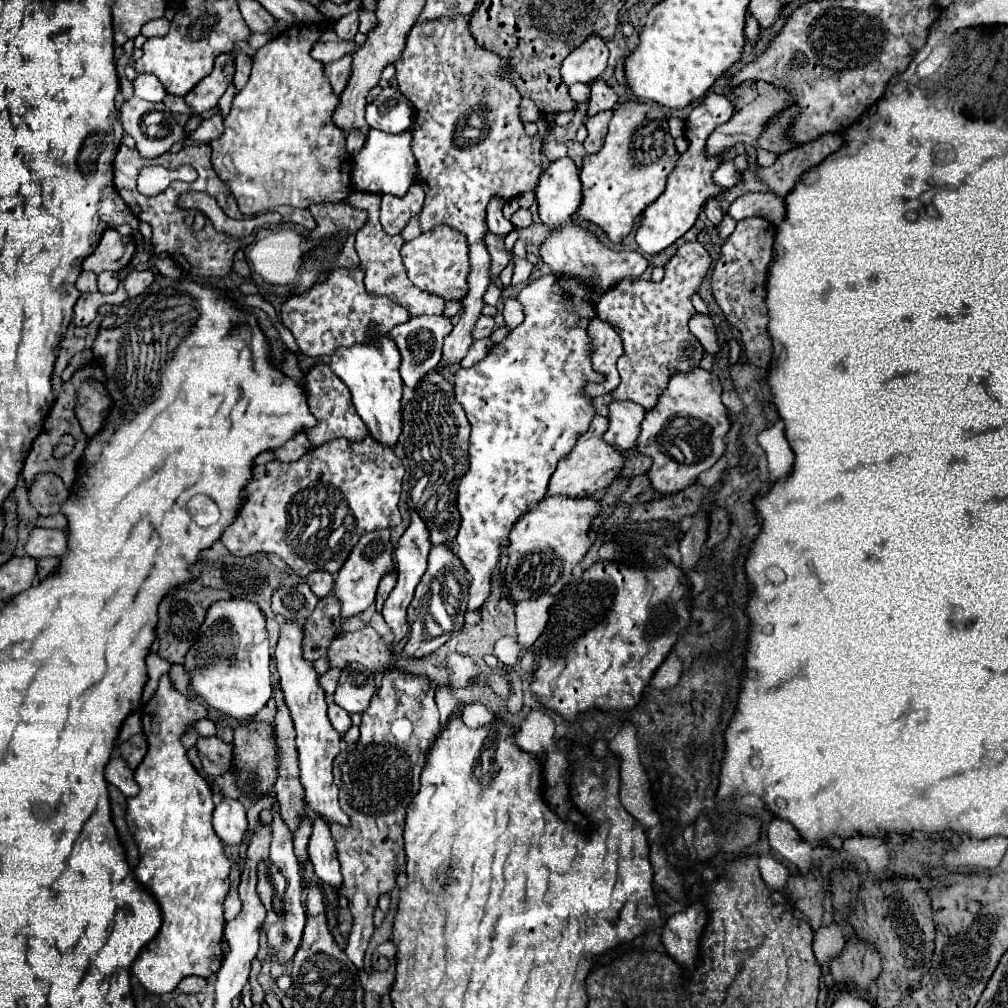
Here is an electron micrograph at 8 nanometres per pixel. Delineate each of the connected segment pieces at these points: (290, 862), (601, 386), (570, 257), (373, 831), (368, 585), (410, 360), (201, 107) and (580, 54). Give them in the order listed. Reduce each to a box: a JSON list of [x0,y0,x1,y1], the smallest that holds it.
[[257,803,305,963],[583,319,623,397],[535,157,647,303],[331,671,439,969],[333,529,393,619],[391,315,453,389],[185,55,235,115],[561,35,607,85]]

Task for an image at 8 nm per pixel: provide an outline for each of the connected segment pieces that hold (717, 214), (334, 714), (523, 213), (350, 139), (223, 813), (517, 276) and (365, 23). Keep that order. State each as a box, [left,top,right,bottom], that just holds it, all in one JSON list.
[[703,197,723,225],[329,705,351,735],[511,208,532,228],[347,133,365,157],[213,797,247,845],[513,257,533,285],[359,9,375,33]]

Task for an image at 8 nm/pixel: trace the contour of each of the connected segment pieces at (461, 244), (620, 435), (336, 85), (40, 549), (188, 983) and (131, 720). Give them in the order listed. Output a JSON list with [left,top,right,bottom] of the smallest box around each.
[[401,227,469,301],[603,401,645,449],[325,55,351,95],[25,527,69,559],[179,977,207,995],[119,713,141,741]]

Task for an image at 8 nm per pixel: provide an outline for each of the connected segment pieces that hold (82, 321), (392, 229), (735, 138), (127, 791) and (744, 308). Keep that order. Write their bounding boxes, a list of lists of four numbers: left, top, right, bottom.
[[73,269,129,325],[381,183,425,235],[705,81,791,155],[105,757,139,797],[711,217,775,369]]

